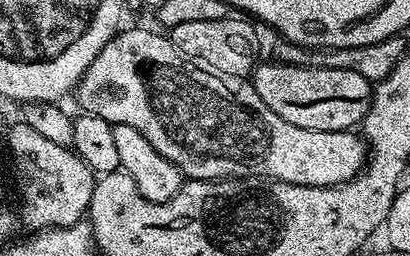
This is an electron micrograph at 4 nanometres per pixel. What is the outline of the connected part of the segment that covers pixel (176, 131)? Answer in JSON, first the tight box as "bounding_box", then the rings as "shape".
{"bounding_box":[80,29,368,187],"shape":[[[126,29],[115,33],[110,42],[100,51],[100,55],[91,65],[86,68],[86,76],[81,82],[80,89],[82,93],[82,110],[86,115],[93,115],[110,122],[111,125],[127,125],[136,131],[142,133],[144,139],[148,141],[164,157],[174,164],[182,172],[183,178],[199,181],[217,181],[219,179],[250,179],[246,177],[258,177],[257,179],[273,179],[275,181],[283,181],[284,183],[292,183],[293,185],[311,185],[312,187],[324,187],[325,185],[344,185],[346,182],[357,177],[362,172],[368,161],[368,146],[357,132],[347,131],[345,133],[329,133],[328,131],[312,131],[304,127],[296,127],[292,123],[288,123],[284,119],[280,119],[280,115],[276,115],[276,111],[272,111],[265,103],[264,99],[260,99],[260,95],[251,92],[248,99],[250,100],[250,109],[237,97],[236,94],[230,93],[230,89],[223,78],[209,73],[206,69],[200,69],[196,65],[187,63],[184,58],[176,51],[176,47],[172,47],[169,36],[153,33],[150,29]]]}

